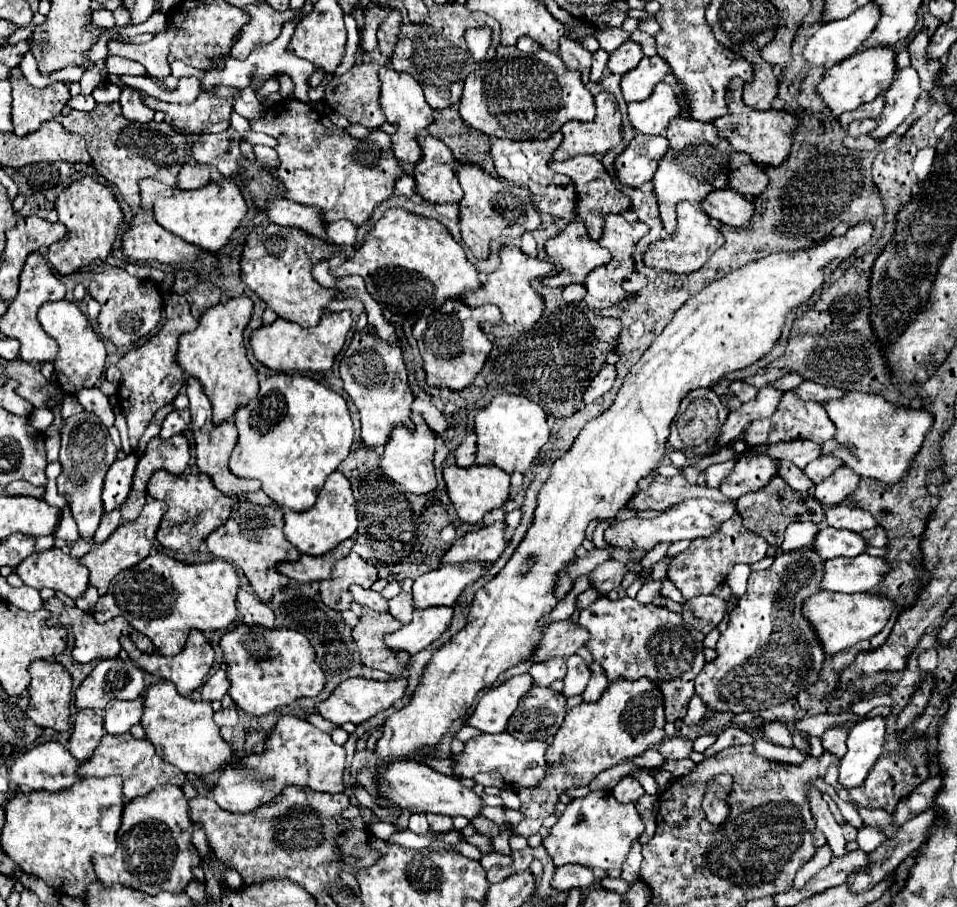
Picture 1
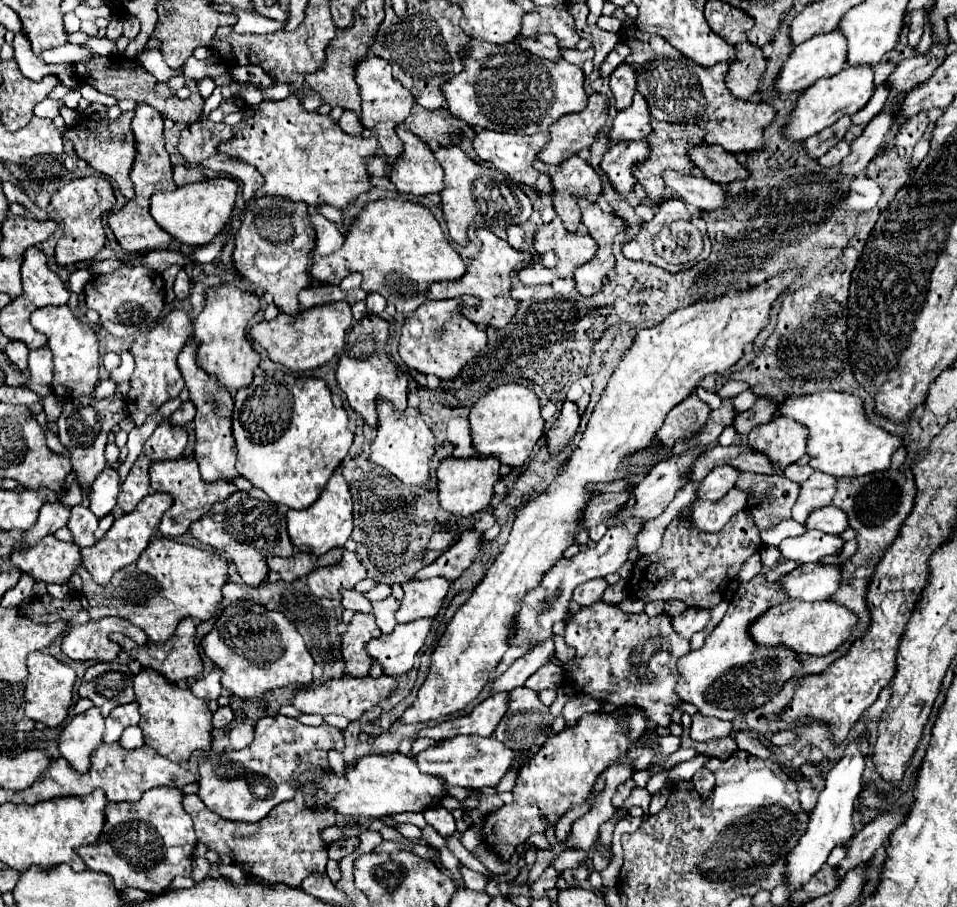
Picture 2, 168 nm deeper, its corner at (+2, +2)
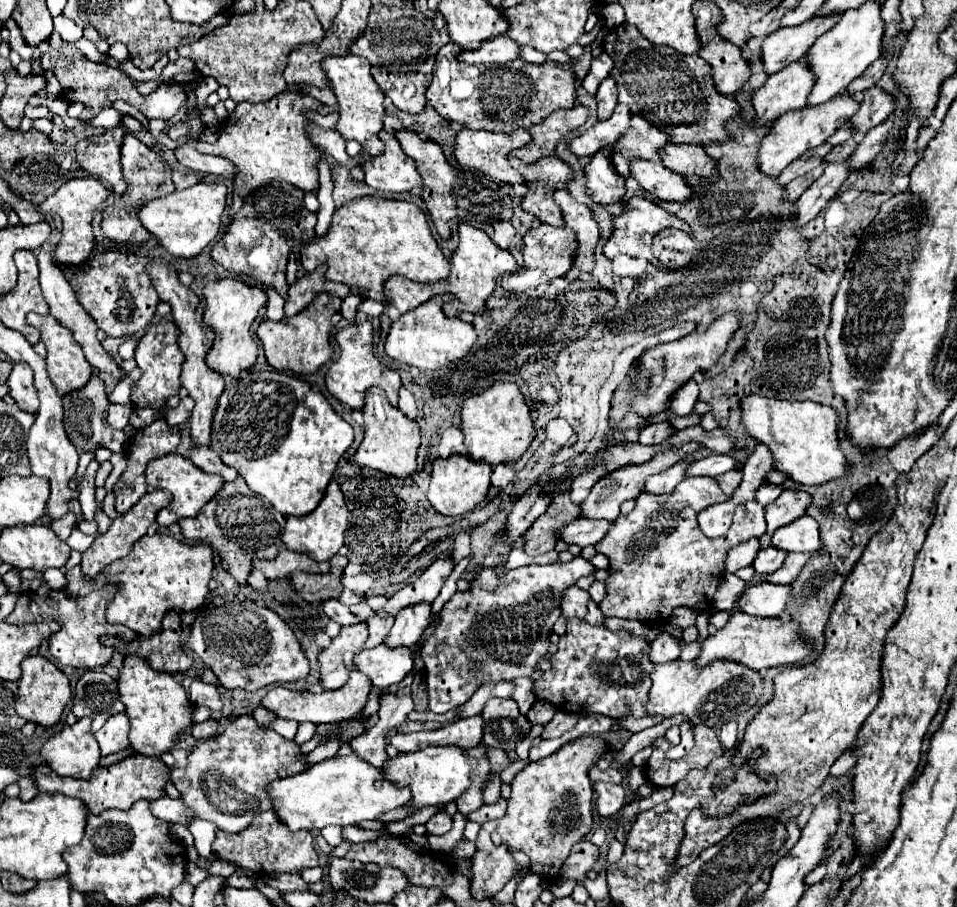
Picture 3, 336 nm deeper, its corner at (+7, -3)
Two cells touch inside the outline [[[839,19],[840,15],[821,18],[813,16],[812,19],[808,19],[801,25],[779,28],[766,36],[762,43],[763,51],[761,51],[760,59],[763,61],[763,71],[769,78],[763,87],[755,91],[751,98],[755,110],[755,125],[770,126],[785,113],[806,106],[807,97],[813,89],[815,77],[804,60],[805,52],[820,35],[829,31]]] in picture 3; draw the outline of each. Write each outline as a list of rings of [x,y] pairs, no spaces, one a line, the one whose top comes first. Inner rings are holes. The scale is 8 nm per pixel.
[[[840,15],[821,18],[813,16],[801,25],[779,28],[768,34],[762,43],[763,51],[760,54],[763,71],[771,76],[790,63],[800,61],[815,40],[829,31],[839,19]]]
[[[804,58],[769,76],[751,98],[755,110],[754,124],[770,126],[785,113],[805,107],[814,81],[813,72]]]

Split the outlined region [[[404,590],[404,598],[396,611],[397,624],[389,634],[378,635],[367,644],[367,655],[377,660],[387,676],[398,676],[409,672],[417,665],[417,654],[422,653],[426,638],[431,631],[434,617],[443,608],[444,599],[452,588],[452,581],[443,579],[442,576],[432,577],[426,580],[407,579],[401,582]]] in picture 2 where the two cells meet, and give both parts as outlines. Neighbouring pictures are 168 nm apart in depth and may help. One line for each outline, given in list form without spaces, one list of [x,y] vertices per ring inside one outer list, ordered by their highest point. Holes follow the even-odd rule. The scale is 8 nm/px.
[[[442,576],[426,580],[407,579],[401,582],[404,598],[396,611],[397,623],[416,619],[434,619],[443,608],[444,599],[452,588],[452,581]]]
[[[416,619],[397,623],[389,634],[378,635],[367,644],[367,655],[377,660],[387,676],[409,672],[417,665],[417,654],[422,653],[433,619]]]

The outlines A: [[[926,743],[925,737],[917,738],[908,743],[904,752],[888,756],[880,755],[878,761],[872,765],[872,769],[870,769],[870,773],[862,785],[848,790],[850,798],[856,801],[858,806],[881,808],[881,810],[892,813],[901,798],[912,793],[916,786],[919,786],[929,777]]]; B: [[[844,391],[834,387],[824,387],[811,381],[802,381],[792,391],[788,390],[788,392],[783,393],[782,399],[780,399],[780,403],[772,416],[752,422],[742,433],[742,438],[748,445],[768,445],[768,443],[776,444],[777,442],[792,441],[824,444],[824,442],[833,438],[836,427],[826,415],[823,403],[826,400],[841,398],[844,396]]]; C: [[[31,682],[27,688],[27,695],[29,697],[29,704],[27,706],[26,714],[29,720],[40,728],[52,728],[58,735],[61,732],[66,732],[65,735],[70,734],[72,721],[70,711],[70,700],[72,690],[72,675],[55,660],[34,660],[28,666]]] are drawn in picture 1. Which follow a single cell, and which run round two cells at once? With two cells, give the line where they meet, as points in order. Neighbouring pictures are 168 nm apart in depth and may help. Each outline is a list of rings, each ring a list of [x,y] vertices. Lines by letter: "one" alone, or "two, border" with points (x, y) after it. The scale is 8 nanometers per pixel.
A: one
B: two, border (792, 391), (802, 400), (822, 403)
C: one

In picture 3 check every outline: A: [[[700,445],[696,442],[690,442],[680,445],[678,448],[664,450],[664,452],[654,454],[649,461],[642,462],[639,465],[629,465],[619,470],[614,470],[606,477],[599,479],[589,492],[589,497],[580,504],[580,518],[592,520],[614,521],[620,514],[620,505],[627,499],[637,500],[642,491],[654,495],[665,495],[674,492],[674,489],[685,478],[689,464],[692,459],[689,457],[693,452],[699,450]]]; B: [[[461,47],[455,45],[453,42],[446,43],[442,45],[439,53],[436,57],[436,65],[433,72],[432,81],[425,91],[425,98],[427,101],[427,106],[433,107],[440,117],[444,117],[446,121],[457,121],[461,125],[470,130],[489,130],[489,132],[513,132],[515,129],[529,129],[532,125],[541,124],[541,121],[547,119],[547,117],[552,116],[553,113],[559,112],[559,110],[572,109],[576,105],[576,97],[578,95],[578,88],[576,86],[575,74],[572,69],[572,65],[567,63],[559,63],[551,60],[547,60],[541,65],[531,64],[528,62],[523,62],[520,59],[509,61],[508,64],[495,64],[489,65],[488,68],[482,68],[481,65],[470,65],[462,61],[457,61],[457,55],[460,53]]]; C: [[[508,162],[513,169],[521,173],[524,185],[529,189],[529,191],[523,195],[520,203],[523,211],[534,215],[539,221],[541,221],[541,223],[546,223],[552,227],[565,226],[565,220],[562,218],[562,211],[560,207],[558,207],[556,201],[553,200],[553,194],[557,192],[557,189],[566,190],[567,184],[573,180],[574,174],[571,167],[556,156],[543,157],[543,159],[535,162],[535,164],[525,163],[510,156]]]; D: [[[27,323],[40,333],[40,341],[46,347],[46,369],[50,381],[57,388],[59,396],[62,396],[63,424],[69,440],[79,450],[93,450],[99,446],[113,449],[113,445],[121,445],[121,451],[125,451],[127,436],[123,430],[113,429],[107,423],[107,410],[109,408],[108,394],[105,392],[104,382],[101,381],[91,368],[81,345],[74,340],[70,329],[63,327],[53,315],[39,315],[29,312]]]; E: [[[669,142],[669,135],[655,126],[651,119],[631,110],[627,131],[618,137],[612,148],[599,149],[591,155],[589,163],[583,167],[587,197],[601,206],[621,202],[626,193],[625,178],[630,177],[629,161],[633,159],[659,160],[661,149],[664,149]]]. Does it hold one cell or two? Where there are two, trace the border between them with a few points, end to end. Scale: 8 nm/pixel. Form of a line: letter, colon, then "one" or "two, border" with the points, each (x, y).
A: two, border (688, 459), (680, 459), (663, 471), (650, 476), (644, 482), (643, 490)
B: one
C: one
D: two, border (93, 373), (82, 387), (67, 392), (62, 396)
E: two, border (610, 148), (611, 163), (624, 179)

